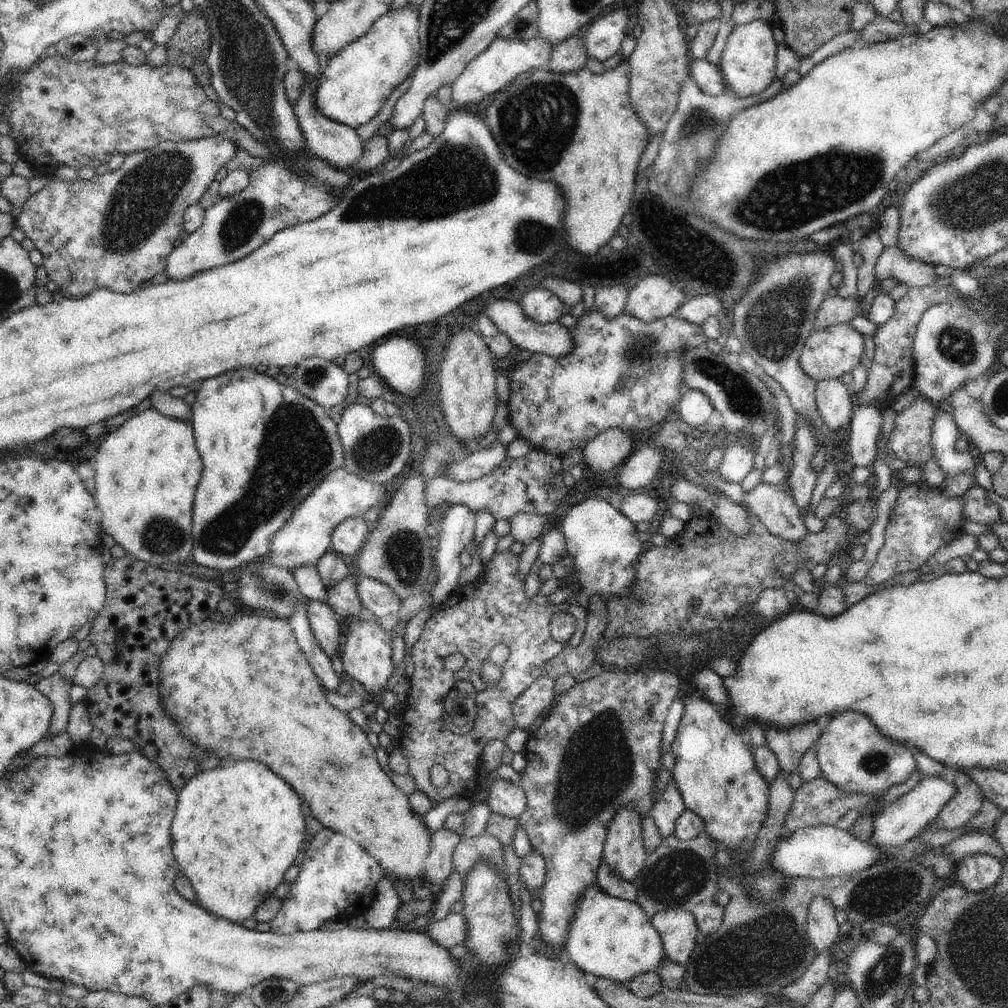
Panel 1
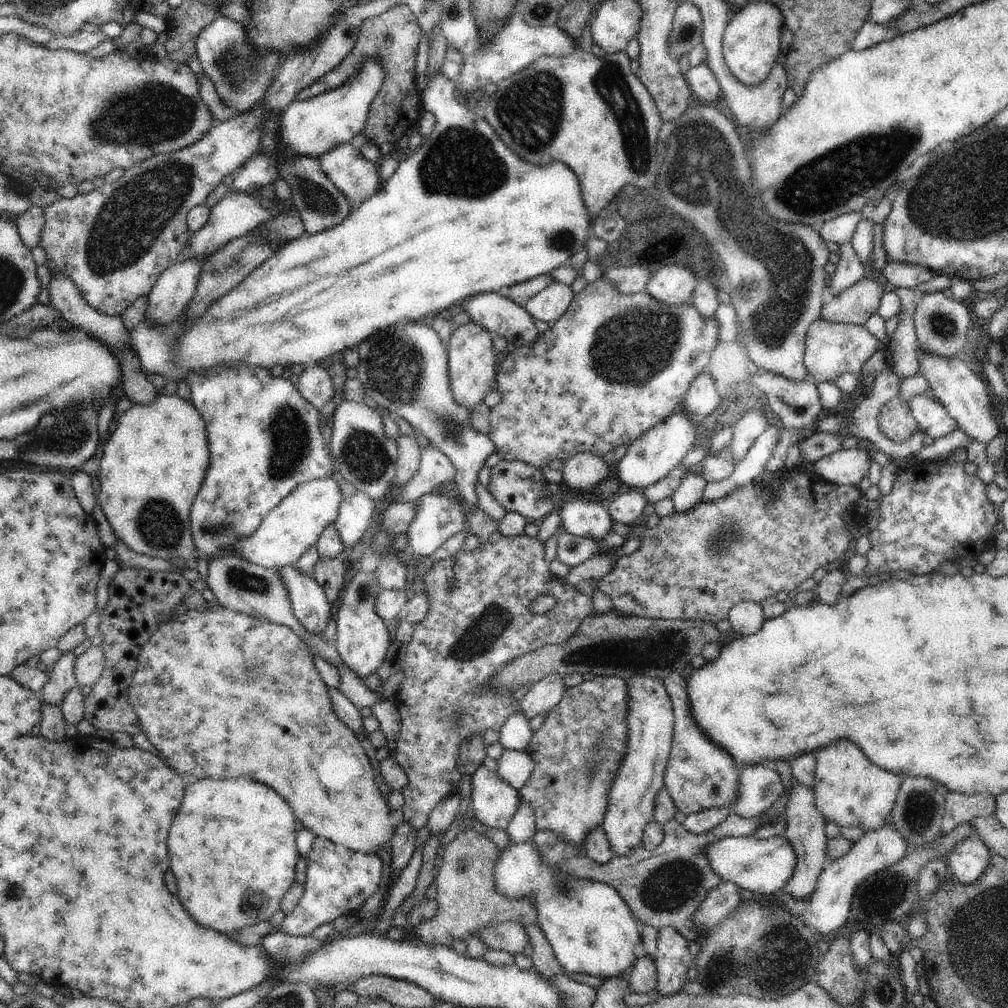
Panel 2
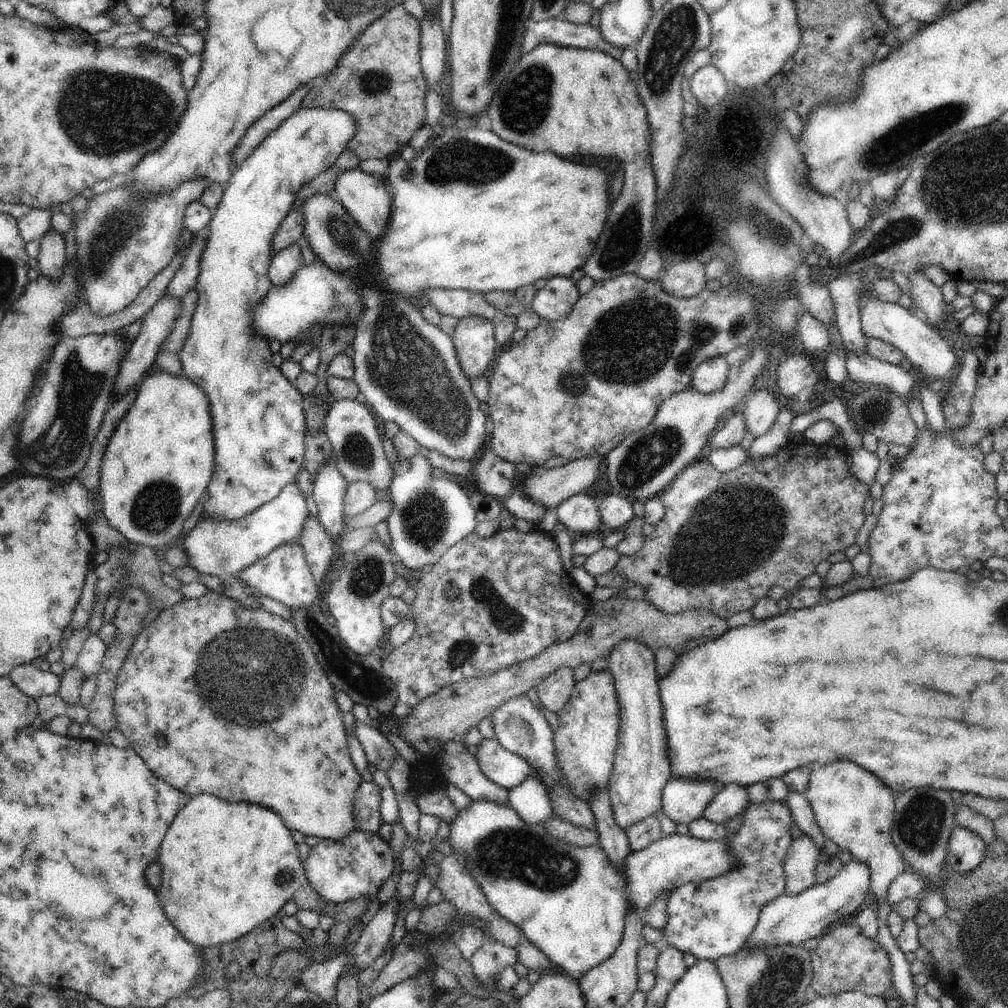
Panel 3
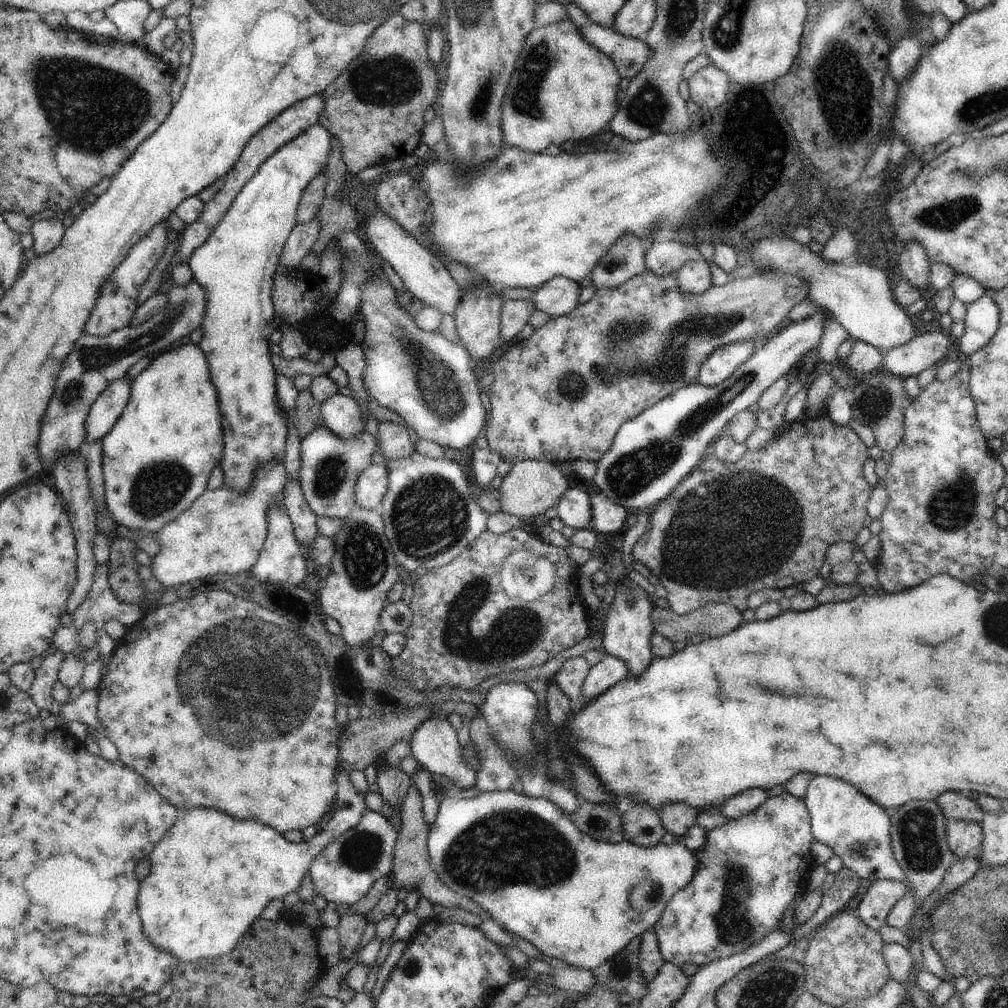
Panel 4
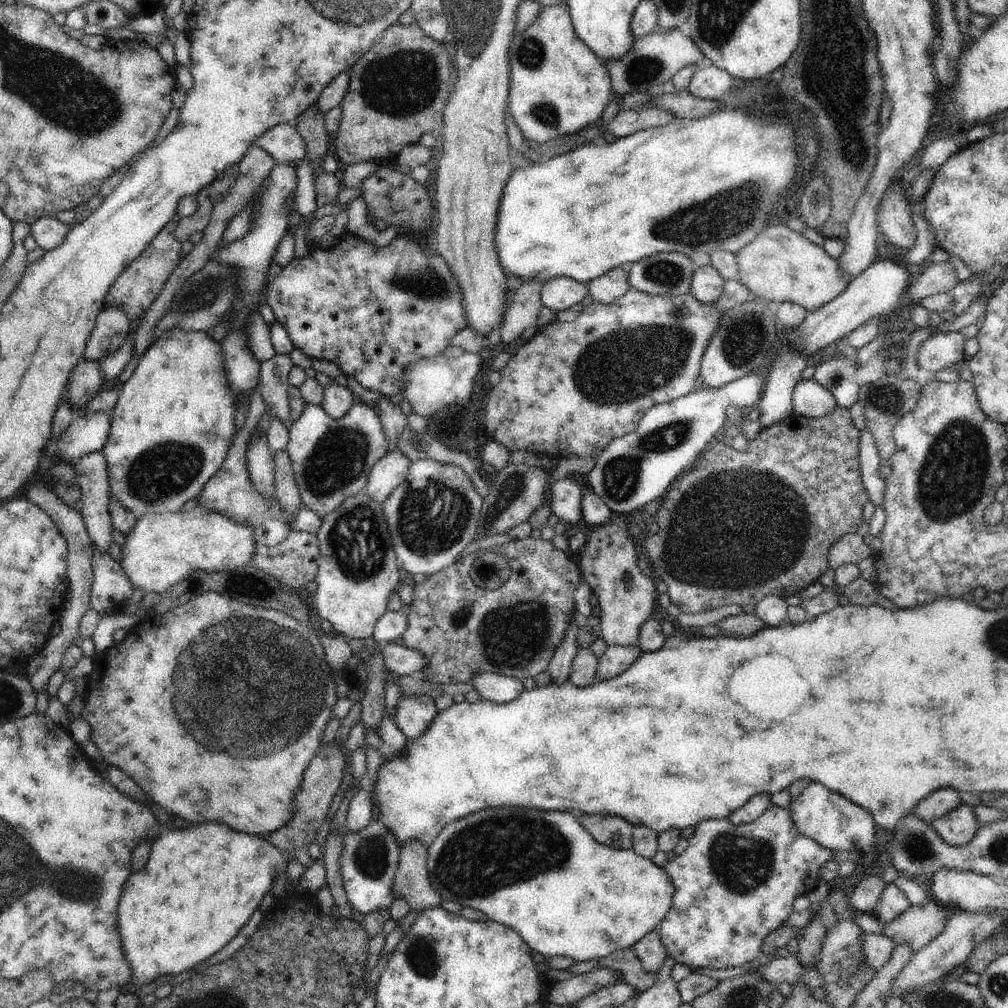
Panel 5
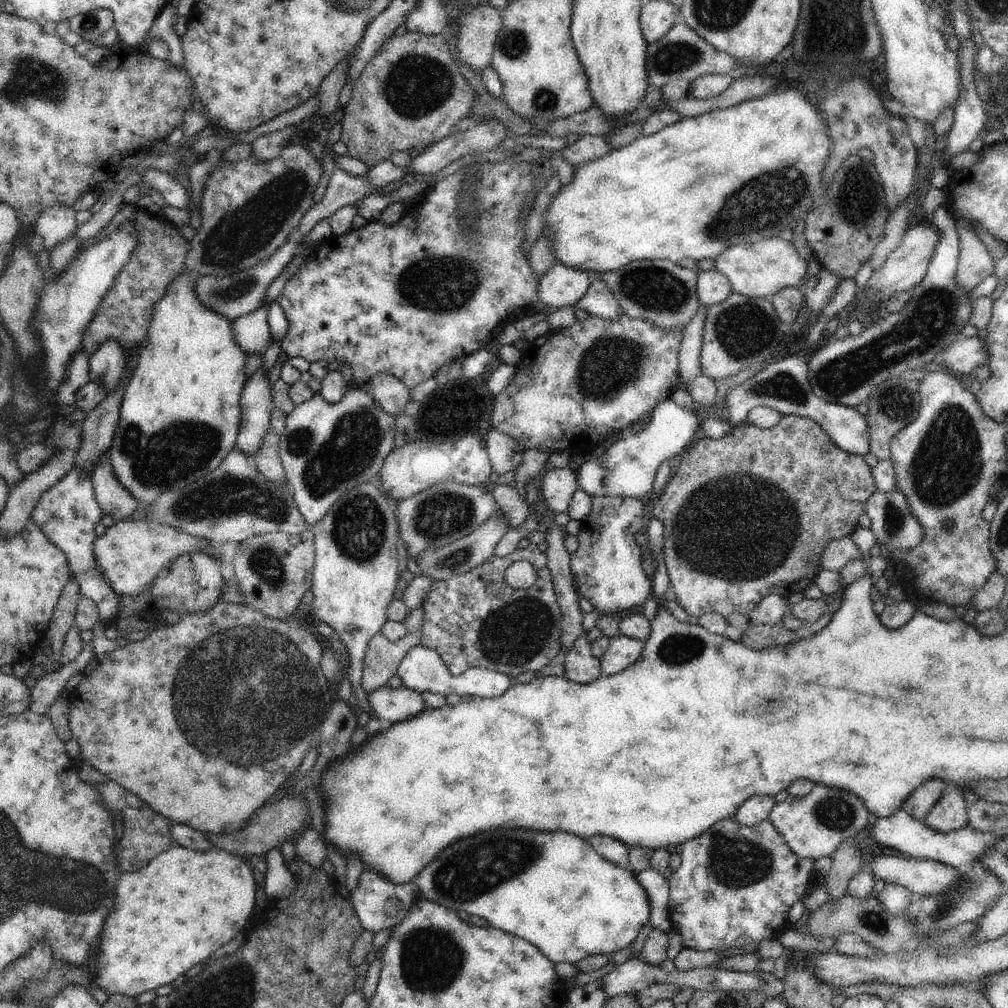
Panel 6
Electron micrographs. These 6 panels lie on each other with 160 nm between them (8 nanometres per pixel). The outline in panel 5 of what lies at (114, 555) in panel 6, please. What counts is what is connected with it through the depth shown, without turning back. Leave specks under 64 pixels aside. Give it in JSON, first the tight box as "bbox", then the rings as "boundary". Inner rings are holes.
{"bbox":[119,506,256,595],"boundary":[[[198,506],[185,512],[143,514],[132,531],[125,534],[125,542],[121,546],[123,559],[119,563],[124,574],[130,579],[133,590],[142,590],[146,594],[157,592],[161,595],[170,586],[182,582],[196,570],[212,573],[248,566],[247,562],[252,558],[256,546],[253,530],[252,527],[235,523],[223,514],[210,513]]]}

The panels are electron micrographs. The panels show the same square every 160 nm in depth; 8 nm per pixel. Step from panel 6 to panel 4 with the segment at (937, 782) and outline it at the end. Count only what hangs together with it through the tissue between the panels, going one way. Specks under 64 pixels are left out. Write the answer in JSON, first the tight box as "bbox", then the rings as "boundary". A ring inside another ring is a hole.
{"bbox":[936,792,985,823],"boundary":[[[944,792],[942,796],[936,798],[936,804],[948,821],[963,820],[980,823],[985,815],[977,802],[972,802],[970,798],[964,798],[956,792]]]}

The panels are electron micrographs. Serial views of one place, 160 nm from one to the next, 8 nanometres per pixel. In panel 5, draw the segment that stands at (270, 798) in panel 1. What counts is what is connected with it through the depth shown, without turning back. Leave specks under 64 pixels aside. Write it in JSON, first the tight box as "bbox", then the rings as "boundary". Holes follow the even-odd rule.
{"bbox":[118,824,288,992],"boundary":[[[202,824],[200,828],[190,828],[184,832],[168,832],[164,836],[164,832],[159,836],[160,840],[153,842],[148,866],[141,871],[132,873],[132,876],[126,880],[126,892],[122,896],[122,908],[118,910],[118,924],[120,924],[120,936],[122,936],[122,950],[124,951],[126,962],[131,966],[130,986],[134,986],[137,992],[144,991],[145,987],[151,985],[153,981],[162,976],[170,976],[170,974],[182,974],[182,972],[190,972],[196,968],[196,964],[202,964],[204,960],[208,960],[210,956],[214,958],[214,954],[218,954],[226,944],[230,944],[230,940],[236,938],[236,934],[242,930],[242,926],[250,920],[250,916],[259,908],[260,900],[264,894],[271,889],[272,877],[274,872],[286,871],[286,859],[288,853],[281,853],[277,848],[270,846],[268,842],[264,842],[262,838],[256,836],[246,836],[246,834],[236,834],[232,830],[228,830],[222,824]]]}

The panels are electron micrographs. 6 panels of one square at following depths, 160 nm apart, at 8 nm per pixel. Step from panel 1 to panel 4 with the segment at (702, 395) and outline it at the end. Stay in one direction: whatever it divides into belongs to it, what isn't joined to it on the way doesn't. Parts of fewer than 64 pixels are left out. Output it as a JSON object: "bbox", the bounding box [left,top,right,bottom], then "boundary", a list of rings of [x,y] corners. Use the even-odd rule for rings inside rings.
{"bbox":[696,339,755,387],"boundary":[[[755,339],[733,342],[714,350],[700,367],[696,381],[707,387],[722,384],[755,354]]]}

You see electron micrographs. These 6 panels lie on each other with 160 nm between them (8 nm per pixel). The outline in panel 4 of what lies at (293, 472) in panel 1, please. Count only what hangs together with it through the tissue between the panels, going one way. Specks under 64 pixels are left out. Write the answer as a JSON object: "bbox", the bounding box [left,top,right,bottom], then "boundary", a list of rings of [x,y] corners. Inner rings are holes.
{"bbox":[187,122,332,491],"boundary":[[[318,122],[308,132],[280,147],[241,188],[220,224],[187,260],[190,262],[193,278],[207,292],[208,308],[204,317],[204,340],[200,342],[200,348],[208,358],[212,382],[218,388],[220,396],[220,414],[226,444],[220,467],[223,469],[223,485],[226,488],[237,491],[251,489],[251,480],[258,465],[265,465],[272,459],[276,462],[283,462],[285,459],[288,429],[281,411],[276,406],[276,374],[270,351],[270,335],[276,329],[273,320],[273,278],[284,243],[297,224],[297,210],[304,189],[322,168],[327,166],[332,137]]]}

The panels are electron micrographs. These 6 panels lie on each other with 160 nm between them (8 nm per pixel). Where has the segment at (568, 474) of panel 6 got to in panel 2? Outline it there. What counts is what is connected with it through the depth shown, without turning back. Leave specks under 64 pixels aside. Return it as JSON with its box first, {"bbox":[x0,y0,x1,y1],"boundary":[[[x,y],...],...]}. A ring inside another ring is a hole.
{"bbox":[559,499,616,538],"boundary":[[[573,499],[562,507],[559,515],[561,516],[561,526],[564,532],[586,538],[604,538],[604,535],[613,532],[612,525],[616,523],[608,512],[607,504],[600,500]]]}

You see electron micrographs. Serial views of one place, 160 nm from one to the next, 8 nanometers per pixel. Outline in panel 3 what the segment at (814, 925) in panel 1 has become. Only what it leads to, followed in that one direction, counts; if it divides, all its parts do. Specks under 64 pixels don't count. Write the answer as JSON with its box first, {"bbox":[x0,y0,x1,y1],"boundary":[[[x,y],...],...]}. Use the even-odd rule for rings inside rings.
{"bbox":[784,833,820,897],"boundary":[[[805,833],[798,839],[793,839],[784,865],[787,895],[794,897],[815,884],[815,870],[820,855],[819,848]]]}

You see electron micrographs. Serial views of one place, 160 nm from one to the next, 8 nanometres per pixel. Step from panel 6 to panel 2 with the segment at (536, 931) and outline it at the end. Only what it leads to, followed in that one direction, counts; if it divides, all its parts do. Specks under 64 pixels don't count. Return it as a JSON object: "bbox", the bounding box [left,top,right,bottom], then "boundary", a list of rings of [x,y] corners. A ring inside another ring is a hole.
{"bbox":[493,834,796,977],"boundary":[[[752,834],[721,838],[703,846],[703,855],[722,881],[732,881],[749,893],[760,895],[769,895],[782,889],[790,880],[796,862],[793,848],[783,834],[769,839],[758,839]],[[533,838],[524,842],[510,840],[508,846],[500,849],[493,866],[495,889],[498,894],[510,900],[528,901],[537,910],[537,924],[551,944],[560,965],[570,974],[613,977],[629,972],[635,956],[635,944],[640,940],[639,926],[629,906],[620,893],[608,883],[586,881],[582,877],[561,872],[559,864],[548,864]]]}

